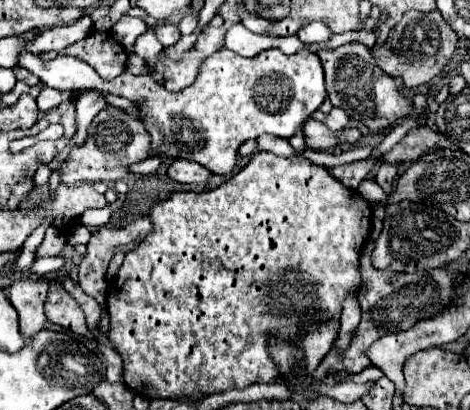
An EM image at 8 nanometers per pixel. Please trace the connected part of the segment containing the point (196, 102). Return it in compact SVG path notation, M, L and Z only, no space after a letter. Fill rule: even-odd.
M226 48L218 50L216 54L208 56L204 60L204 66L200 68L200 78L190 86L180 92L168 92L164 90L158 82L152 80L152 74L140 74L134 76L132 72L124 72L112 82L104 82L92 66L86 62L80 62L72 56L58 56L56 60L44 62L38 54L30 50L22 50L18 64L32 74L36 74L46 86L56 88L56 90L100 90L108 94L118 94L128 100L144 100L140 106L140 118L146 126L146 130L152 134L152 154L158 156L172 156L172 158L186 158L194 160L194 152L202 156L204 160L216 164L208 166L214 174L228 174L236 166L236 150L242 142L258 138L260 134L272 134L280 138L290 138L294 132L304 128L306 118L318 110L318 106L326 98L326 88L324 88L324 72L318 56L308 50L300 50L296 54L282 54L280 50L264 50L258 56L244 58L238 56Z

